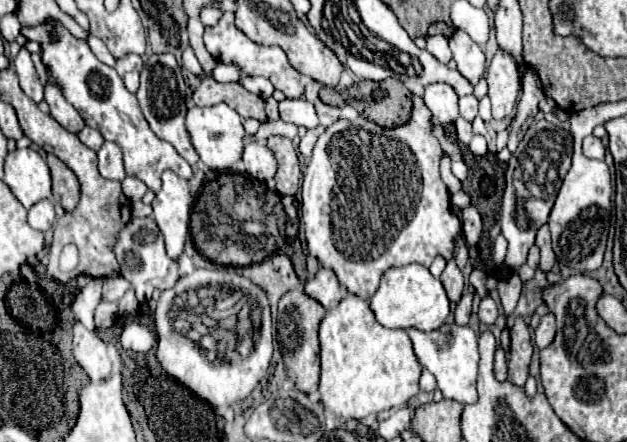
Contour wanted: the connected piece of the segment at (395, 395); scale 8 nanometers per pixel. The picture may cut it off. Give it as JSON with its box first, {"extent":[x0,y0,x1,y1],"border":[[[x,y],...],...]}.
{"extent":[319,294,421,420],"border":[[[347,294],[347,298],[343,298],[343,300],[339,302],[339,306],[337,306],[335,310],[329,310],[327,316],[321,320],[321,326],[319,326],[319,338],[321,338],[321,380],[319,380],[321,404],[323,404],[325,410],[333,412],[337,418],[341,418],[341,420],[361,420],[361,418],[365,418],[365,416],[369,416],[369,414],[377,414],[377,412],[383,412],[383,410],[389,410],[389,408],[405,406],[407,400],[413,398],[413,396],[419,392],[421,364],[419,364],[419,360],[417,360],[417,356],[415,356],[413,348],[411,348],[411,340],[409,340],[407,332],[401,330],[401,328],[395,328],[395,330],[393,330],[393,328],[383,328],[383,326],[375,320],[375,316],[373,316],[373,312],[371,312],[367,300],[363,300],[363,298],[355,296],[355,294]]]}

